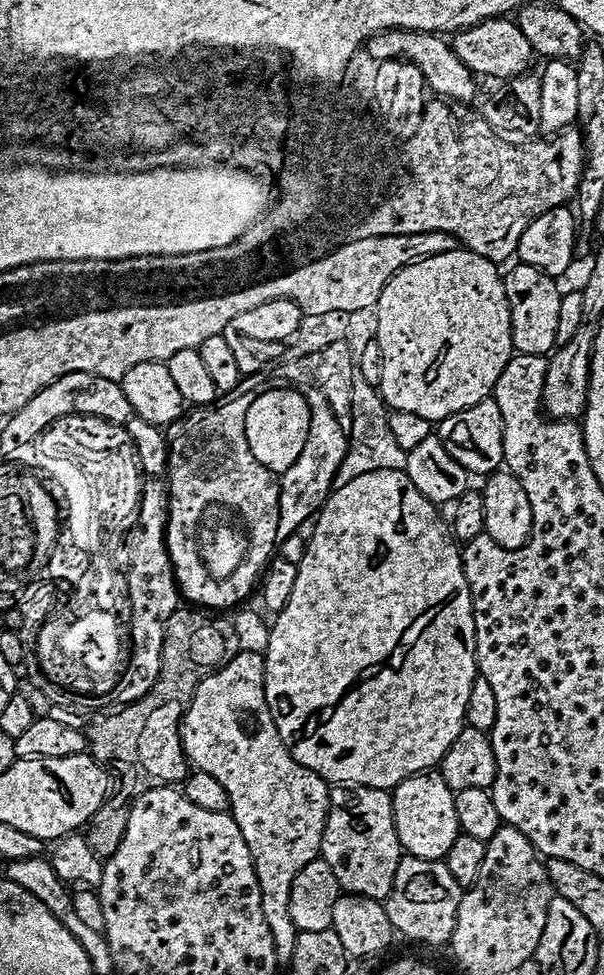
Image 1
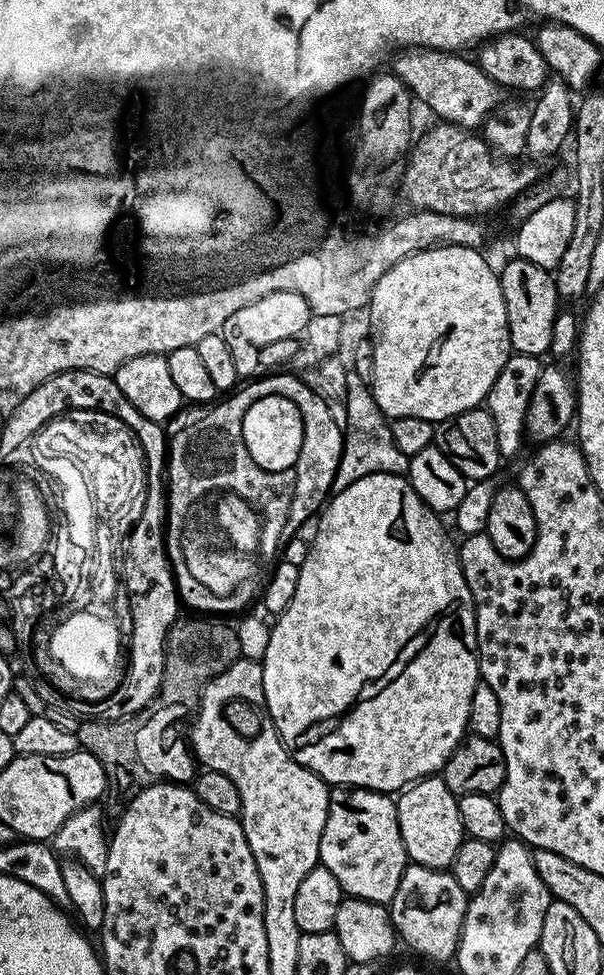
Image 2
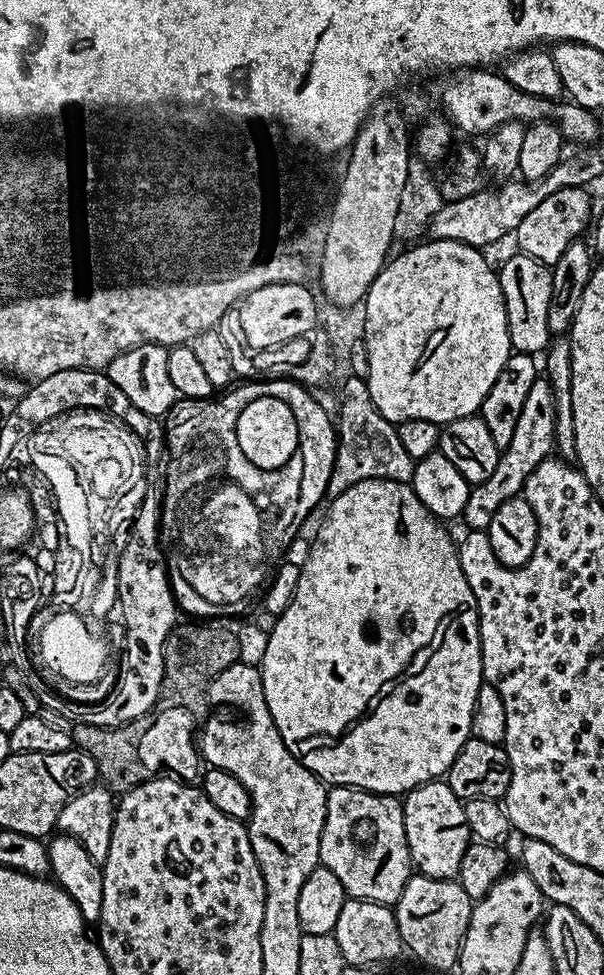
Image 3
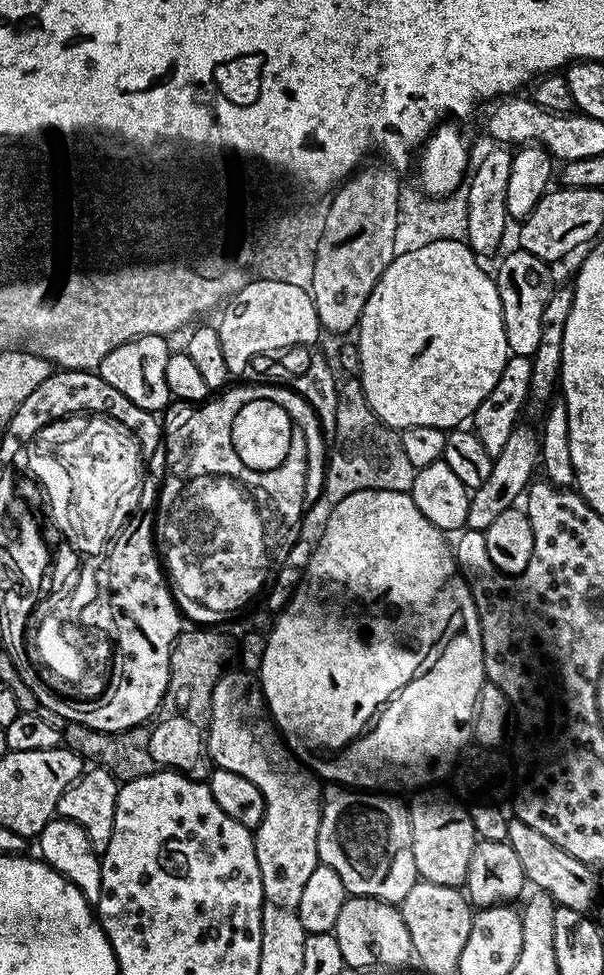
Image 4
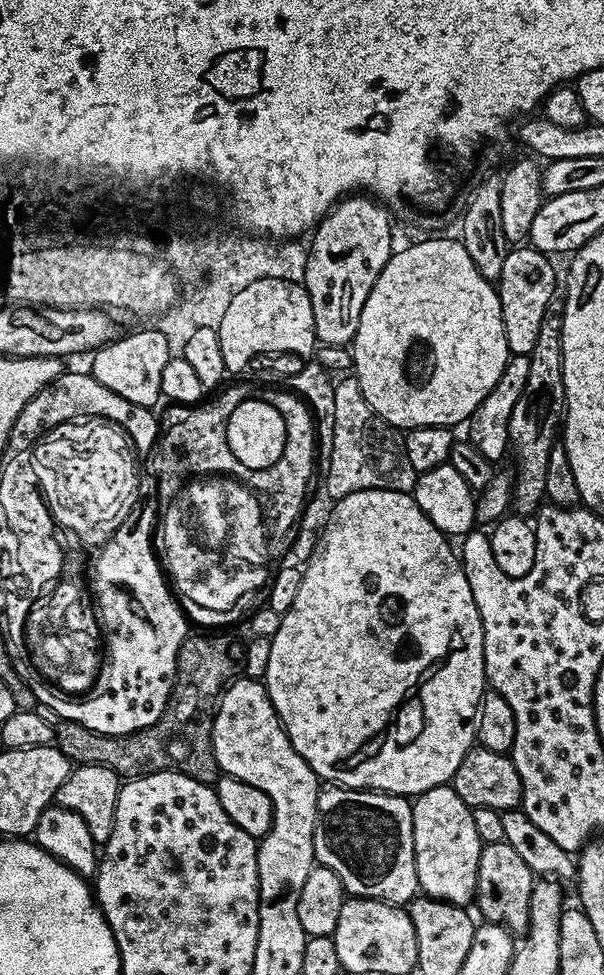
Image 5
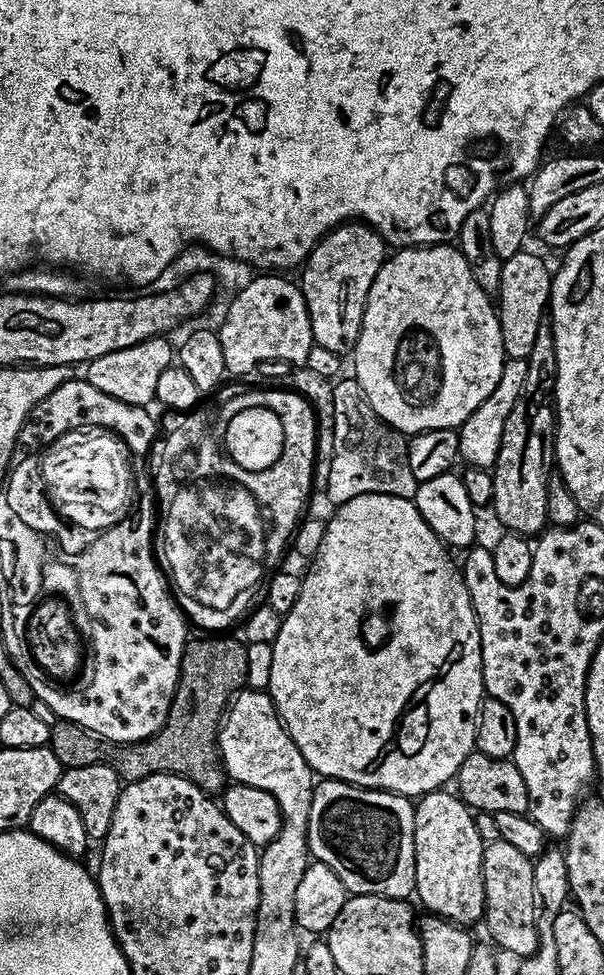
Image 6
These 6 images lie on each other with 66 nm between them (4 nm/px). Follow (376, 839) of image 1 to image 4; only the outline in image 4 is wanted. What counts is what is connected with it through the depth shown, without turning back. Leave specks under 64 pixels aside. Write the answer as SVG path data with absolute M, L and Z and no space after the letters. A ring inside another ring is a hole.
M332 786L332 788L323 793L322 807L320 810L320 825L318 826L318 854L320 855L320 863L330 866L330 870L334 870L334 874L338 874L338 878L342 878L342 886L345 893L353 896L369 896L375 900L384 900L388 904L399 906L406 898L406 894L410 894L410 890L415 886L418 879L416 874L416 863L414 862L414 842L412 841L412 831L410 830L410 818L408 817L409 809L404 808L396 800L384 796L388 794L373 794L368 790L353 790L348 786Z

